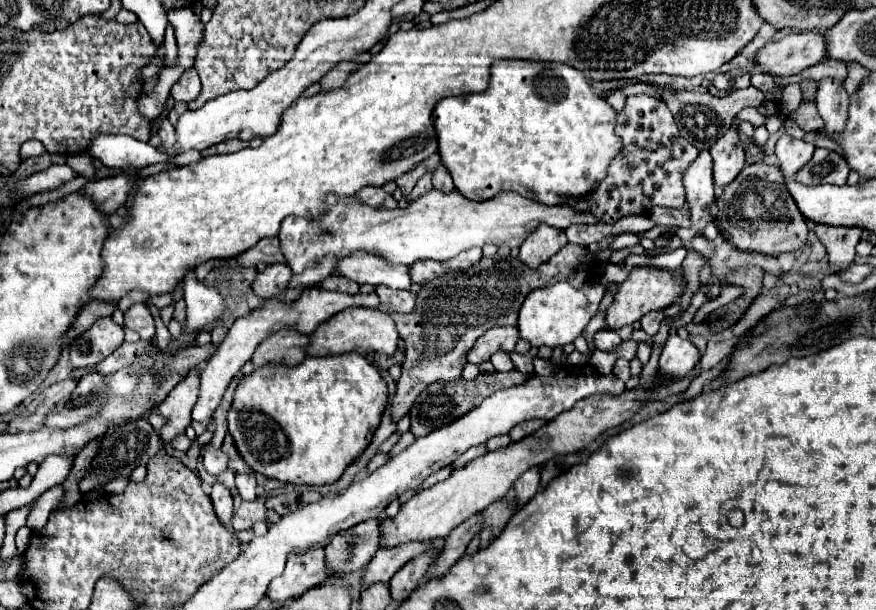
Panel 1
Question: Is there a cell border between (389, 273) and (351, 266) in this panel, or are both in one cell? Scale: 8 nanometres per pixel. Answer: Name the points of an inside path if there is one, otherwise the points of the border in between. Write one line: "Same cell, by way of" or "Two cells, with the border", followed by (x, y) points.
Same cell, by way of (383, 266)

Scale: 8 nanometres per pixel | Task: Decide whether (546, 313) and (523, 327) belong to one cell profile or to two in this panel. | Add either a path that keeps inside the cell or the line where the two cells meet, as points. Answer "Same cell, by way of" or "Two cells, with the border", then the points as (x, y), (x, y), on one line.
Same cell, by way of (535, 322)

